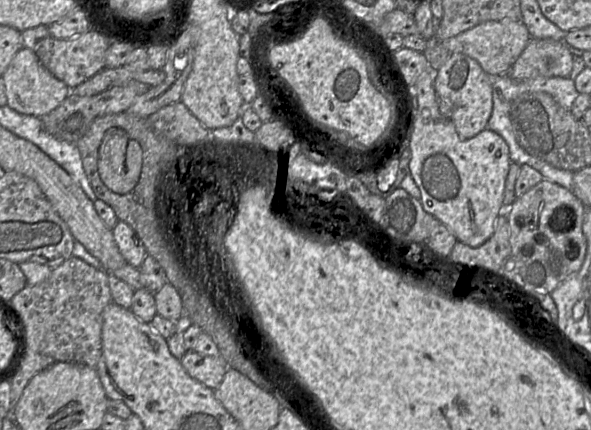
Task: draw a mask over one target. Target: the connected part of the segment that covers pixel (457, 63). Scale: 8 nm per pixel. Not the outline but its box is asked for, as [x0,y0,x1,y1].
[435,53,493,139]

